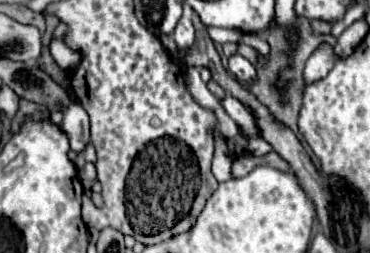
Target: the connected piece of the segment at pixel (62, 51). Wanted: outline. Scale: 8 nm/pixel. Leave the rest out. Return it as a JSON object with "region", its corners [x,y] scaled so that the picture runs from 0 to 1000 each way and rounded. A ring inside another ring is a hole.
{"region":[[[146,146],[146,154],[141,154],[135,202],[141,202],[146,241],[151,241],[173,281],[200,273],[200,265],[211,265],[211,249],[216,249],[216,209],[200,202],[200,194],[189,194],[189,186],[178,186],[178,170],[173,170],[168,146]]]}

